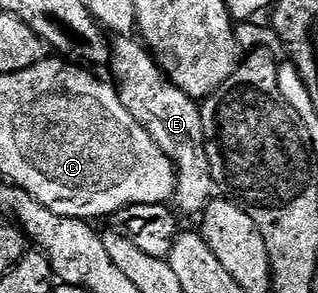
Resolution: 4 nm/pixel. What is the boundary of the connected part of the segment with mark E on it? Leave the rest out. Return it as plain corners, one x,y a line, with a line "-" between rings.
118,35
113,38
110,46
109,72
114,72
112,76
113,84
116,86
122,102
128,112
133,114
135,120
141,122
152,135
154,142
170,156
174,162
176,170
176,184
174,187
174,197
178,201
177,208
183,209
186,213
201,215
210,206
212,198
215,196
214,188
216,182
210,173
210,160
206,154
206,136
204,135
204,123
202,122
202,106
195,98
187,95
176,83
170,81
166,72
158,66
154,60
153,53
146,48
141,40
128,35

